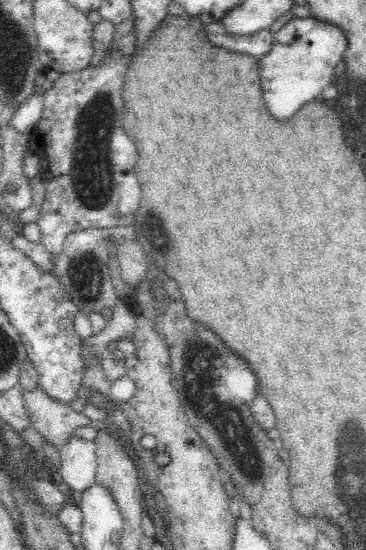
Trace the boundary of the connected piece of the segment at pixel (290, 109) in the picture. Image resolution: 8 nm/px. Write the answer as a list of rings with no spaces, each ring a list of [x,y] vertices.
[[[314,17],[292,18],[279,31],[273,33],[272,49],[260,59],[260,77],[268,111],[276,119],[288,119],[302,105],[308,103],[332,81],[336,65],[342,61],[348,40],[340,26]]]

